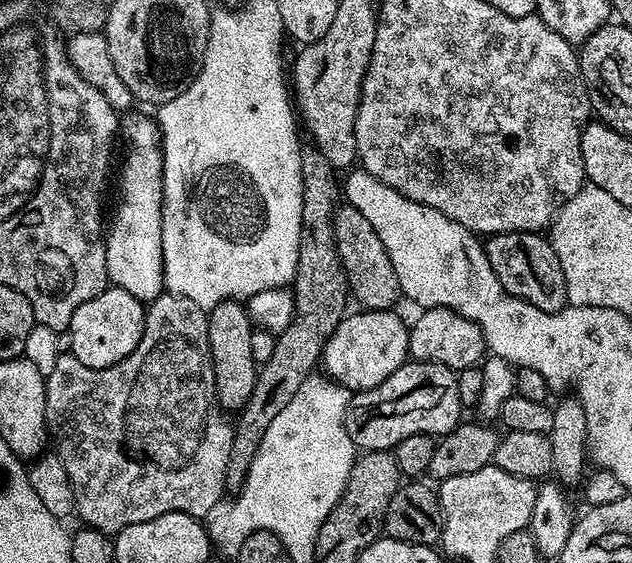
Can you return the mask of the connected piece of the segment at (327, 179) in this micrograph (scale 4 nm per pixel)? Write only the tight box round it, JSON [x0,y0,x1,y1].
[226,147,348,491]

